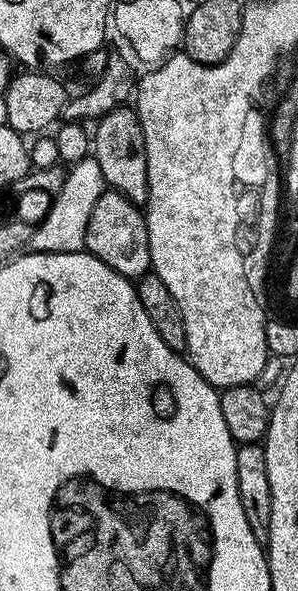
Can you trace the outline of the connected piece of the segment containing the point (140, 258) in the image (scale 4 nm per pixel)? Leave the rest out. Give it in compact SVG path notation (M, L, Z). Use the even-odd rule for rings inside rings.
M110 188L104 189L103 195L95 199L93 212L87 214L85 250L97 260L109 264L109 268L113 268L128 280L142 278L151 270L149 232L144 211L121 192Z

